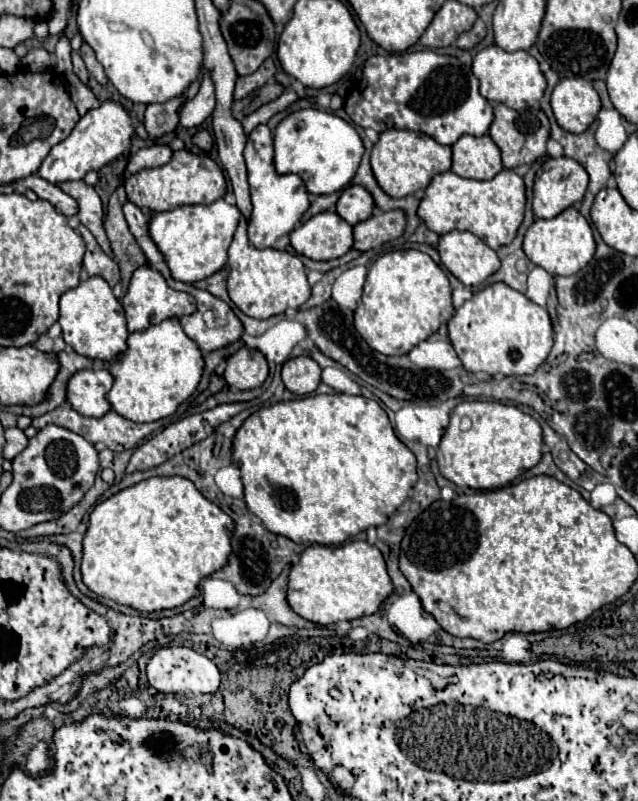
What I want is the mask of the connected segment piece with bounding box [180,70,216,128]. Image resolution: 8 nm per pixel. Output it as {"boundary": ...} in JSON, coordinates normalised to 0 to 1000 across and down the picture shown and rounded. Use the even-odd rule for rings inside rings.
{"boundary":[[[320,87],[317,102],[313,102],[313,112],[310,117],[288,130],[285,145],[282,145],[282,155],[288,160],[304,160],[313,157],[335,137],[339,132],[339,120],[335,120],[335,102],[329,97],[329,90]]]}

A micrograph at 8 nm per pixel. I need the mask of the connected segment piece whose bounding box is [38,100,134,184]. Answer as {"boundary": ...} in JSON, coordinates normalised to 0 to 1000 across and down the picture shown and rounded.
{"boundary":[[[163,125],[154,135],[144,135],[132,145],[125,145],[107,172],[82,182],[78,192],[72,195],[72,200],[60,212],[60,220],[82,230],[103,225],[129,225],[141,212],[154,212],[163,205],[185,197],[188,192],[194,192],[207,180],[207,170],[210,170],[210,152],[204,140],[185,127]]]}

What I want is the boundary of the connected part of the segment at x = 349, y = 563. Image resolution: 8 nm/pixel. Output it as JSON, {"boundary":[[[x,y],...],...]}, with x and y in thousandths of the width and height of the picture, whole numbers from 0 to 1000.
{"boundary":[[[567,674],[533,682],[483,682],[458,707],[451,724],[451,754],[458,762],[502,782],[586,767],[618,737],[596,687]]]}

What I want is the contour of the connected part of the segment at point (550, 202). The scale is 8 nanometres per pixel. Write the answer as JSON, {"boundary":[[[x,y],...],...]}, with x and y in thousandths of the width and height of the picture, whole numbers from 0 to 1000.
{"boundary":[[[859,197],[837,225],[837,270],[868,272],[906,255],[922,232],[918,212],[897,197]]]}

